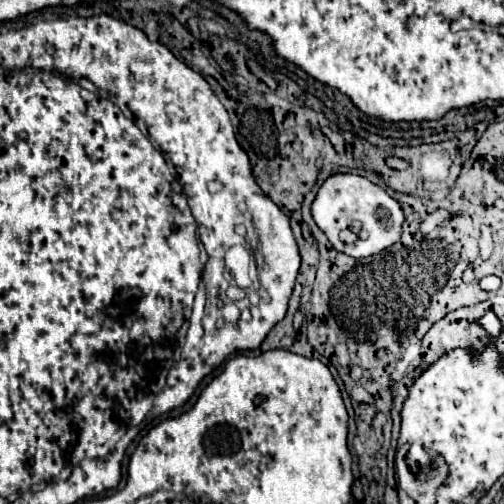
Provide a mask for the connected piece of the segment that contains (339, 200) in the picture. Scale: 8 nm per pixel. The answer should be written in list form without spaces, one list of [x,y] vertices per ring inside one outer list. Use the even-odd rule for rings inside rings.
[[[331,174],[321,184],[321,188],[311,204],[311,214],[313,214],[313,220],[317,222],[317,226],[329,238],[329,242],[337,250],[341,250],[353,258],[377,254],[401,240],[403,210],[401,210],[399,202],[393,196],[389,196],[383,188],[375,186],[373,182],[369,182],[367,178],[357,176],[357,174]],[[343,228],[355,230],[355,234],[361,238],[359,244],[345,248],[343,242],[339,242],[339,230],[343,230]]]

